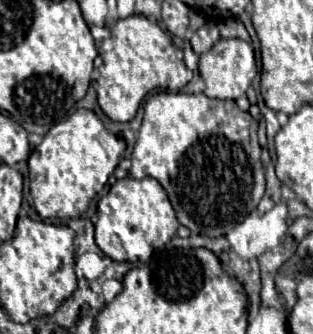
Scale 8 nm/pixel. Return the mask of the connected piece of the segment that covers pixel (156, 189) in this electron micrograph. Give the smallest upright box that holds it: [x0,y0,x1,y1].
[95,178,179,264]

